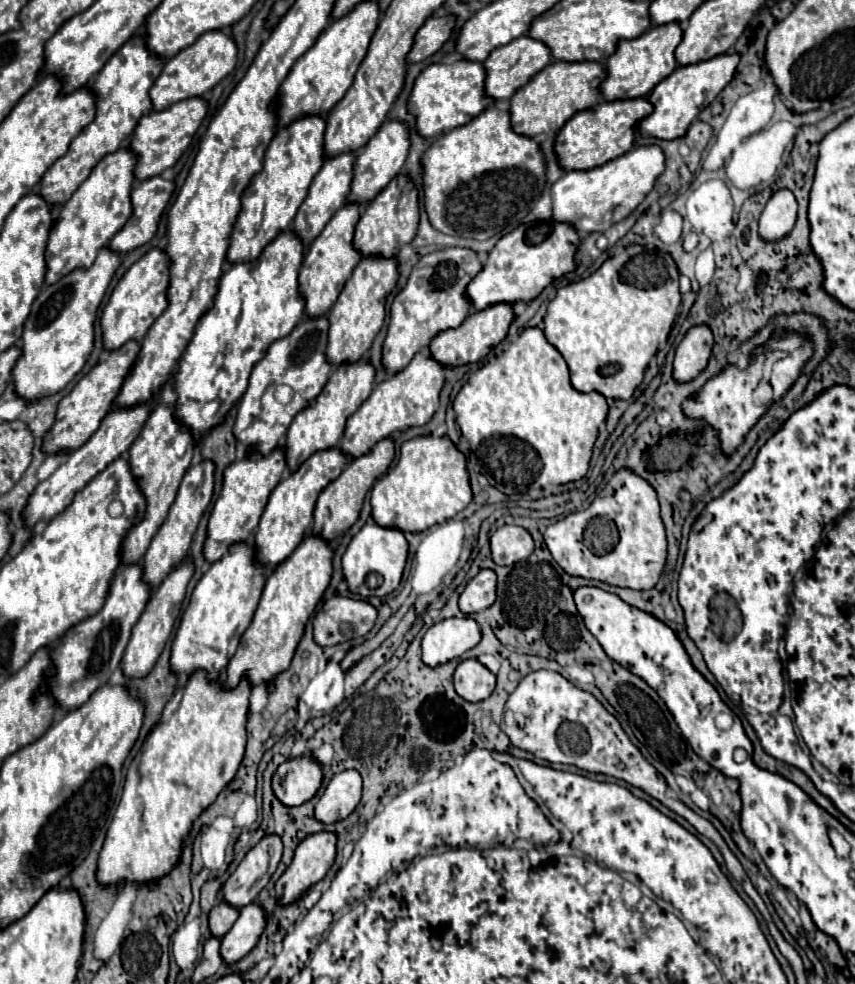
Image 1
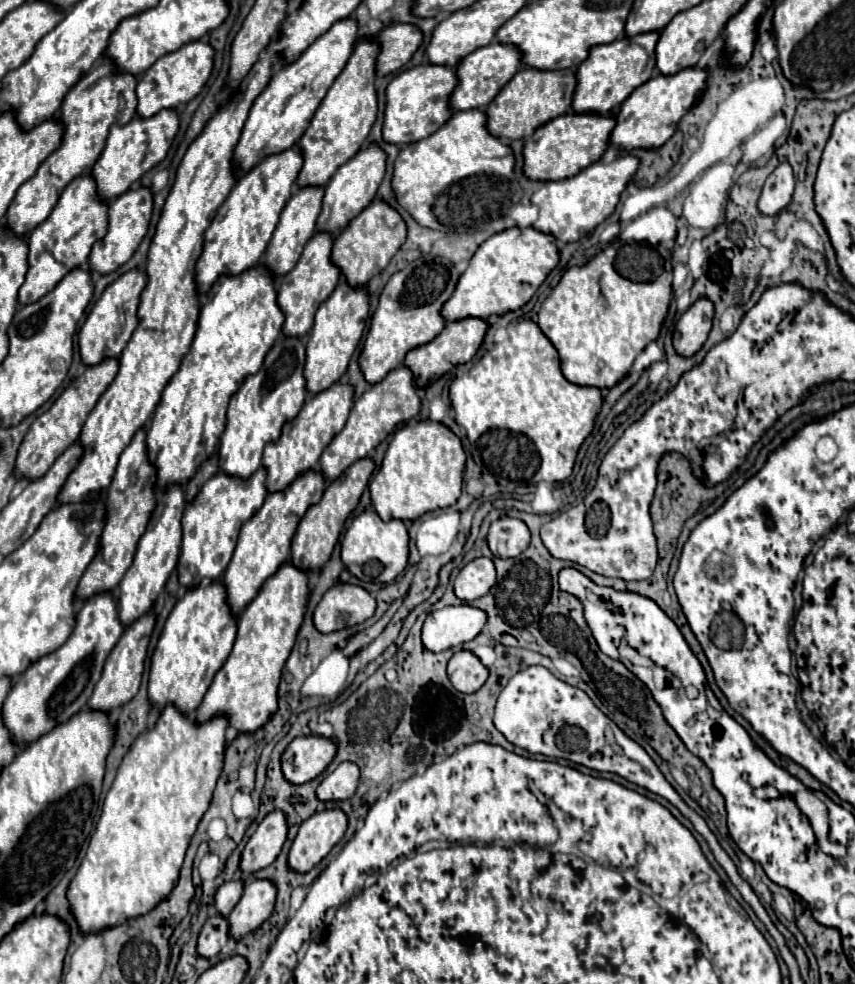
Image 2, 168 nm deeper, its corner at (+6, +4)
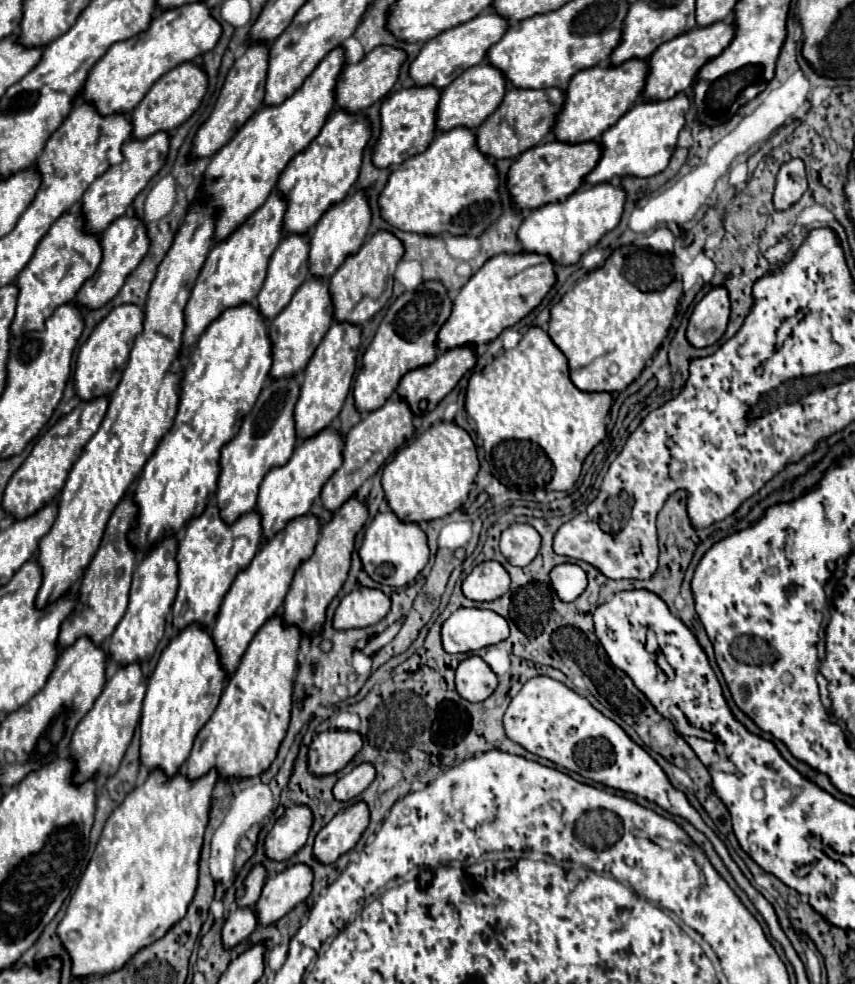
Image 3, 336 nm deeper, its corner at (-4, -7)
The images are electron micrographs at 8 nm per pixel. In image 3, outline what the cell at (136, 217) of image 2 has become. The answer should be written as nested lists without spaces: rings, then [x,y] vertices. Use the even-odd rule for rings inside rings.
[[[135,216],[117,218],[101,234],[99,242],[101,242],[101,250],[103,250],[101,264],[99,264],[97,272],[81,286],[81,290],[75,296],[75,304],[79,308],[87,308],[87,310],[97,310],[97,308],[105,306],[121,290],[125,278],[137,268],[137,264],[143,260],[143,256],[149,250],[149,238],[147,238],[147,232],[145,232],[145,224],[143,224],[143,220],[139,220]]]

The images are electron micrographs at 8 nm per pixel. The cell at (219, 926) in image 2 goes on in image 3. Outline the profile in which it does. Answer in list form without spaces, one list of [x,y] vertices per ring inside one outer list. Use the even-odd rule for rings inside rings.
[[[251,906],[235,908],[229,914],[229,918],[223,926],[223,944],[225,944],[225,948],[233,948],[239,942],[243,942],[255,928],[257,928],[255,908],[251,908]]]

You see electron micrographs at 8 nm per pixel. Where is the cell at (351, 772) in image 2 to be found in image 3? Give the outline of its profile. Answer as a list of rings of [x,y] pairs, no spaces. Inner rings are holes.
[[[363,762],[359,766],[355,766],[349,774],[341,776],[333,788],[333,794],[337,796],[337,800],[349,802],[351,798],[359,796],[375,778],[375,768],[369,762]]]

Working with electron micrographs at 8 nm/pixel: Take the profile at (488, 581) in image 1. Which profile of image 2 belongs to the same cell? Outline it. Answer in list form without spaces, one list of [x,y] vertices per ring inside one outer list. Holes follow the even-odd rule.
[[[481,557],[467,563],[455,579],[455,595],[461,601],[473,601],[489,593],[495,585],[495,565],[491,559]]]

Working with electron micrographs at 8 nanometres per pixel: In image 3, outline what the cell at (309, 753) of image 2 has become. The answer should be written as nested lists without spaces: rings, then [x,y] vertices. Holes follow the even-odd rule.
[[[325,730],[317,734],[309,746],[309,770],[315,776],[335,774],[343,770],[361,750],[363,738],[351,730]]]

